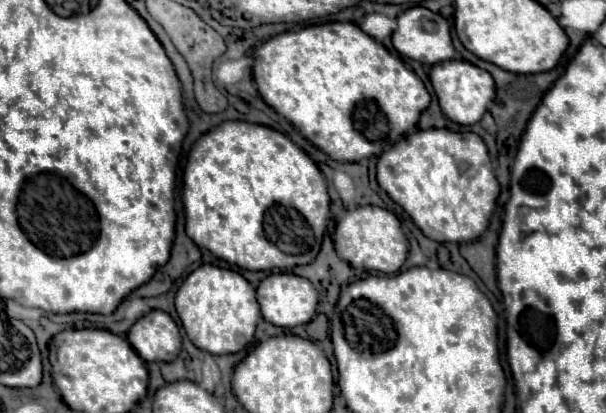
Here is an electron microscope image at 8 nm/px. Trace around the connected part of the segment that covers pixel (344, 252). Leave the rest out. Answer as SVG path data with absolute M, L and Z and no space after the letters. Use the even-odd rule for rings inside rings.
M373 205L347 211L345 217L337 223L333 243L337 255L345 259L351 267L365 271L381 271L385 275L397 273L407 257L407 241L401 231L401 223L387 209Z

